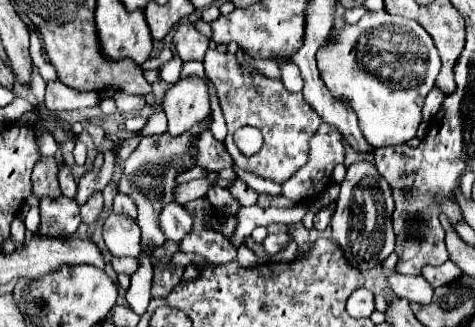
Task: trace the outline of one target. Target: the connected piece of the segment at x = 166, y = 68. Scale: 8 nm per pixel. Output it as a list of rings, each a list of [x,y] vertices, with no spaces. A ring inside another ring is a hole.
[[[174,54],[172,60],[164,62],[164,64],[158,68],[158,72],[160,72],[160,78],[162,78],[162,80],[174,84],[174,82],[180,80],[180,68],[182,68],[182,62],[180,62],[180,58]]]

